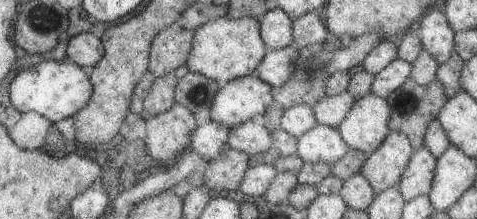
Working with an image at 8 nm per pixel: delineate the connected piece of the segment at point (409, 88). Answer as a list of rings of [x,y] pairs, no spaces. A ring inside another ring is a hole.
[[[409,78],[404,80],[396,90],[390,92],[385,98],[389,108],[389,119],[387,122],[389,130],[406,135],[413,149],[420,148],[426,127],[436,118],[437,112],[446,99],[442,84],[436,80],[430,81],[425,85],[416,84]]]

